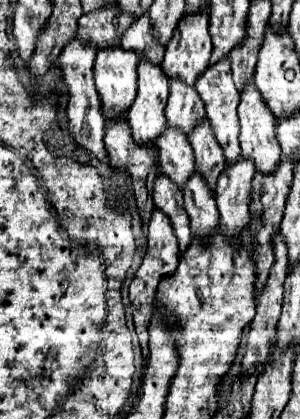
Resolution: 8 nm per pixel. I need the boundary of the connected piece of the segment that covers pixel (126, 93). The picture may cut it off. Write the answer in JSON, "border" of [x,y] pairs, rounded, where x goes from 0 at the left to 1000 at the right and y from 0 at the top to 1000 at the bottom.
{"border":[[[407,115],[327,119],[313,148],[320,220],[340,239],[347,282],[420,277],[453,234],[453,158],[467,138]]]}

